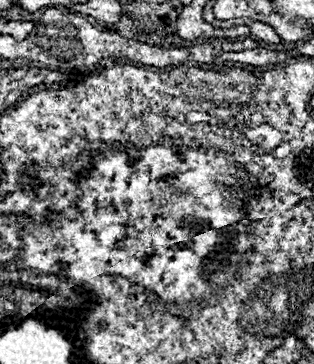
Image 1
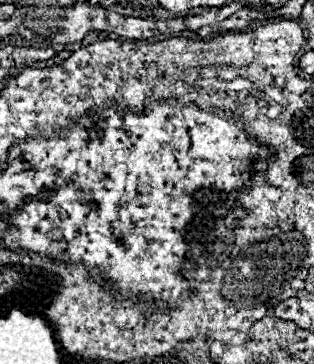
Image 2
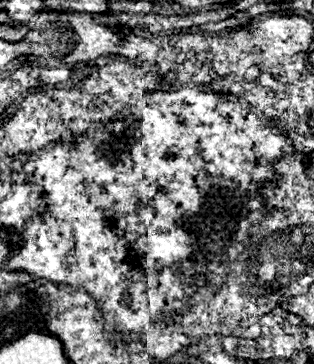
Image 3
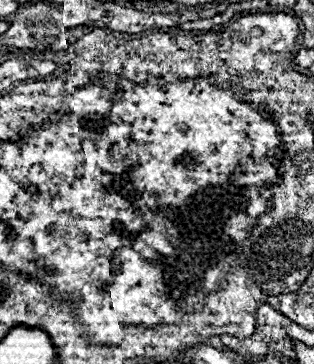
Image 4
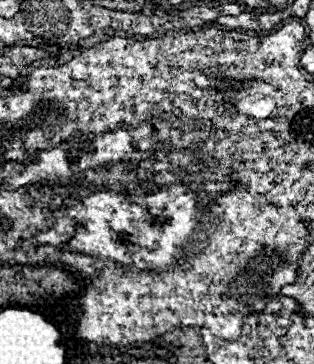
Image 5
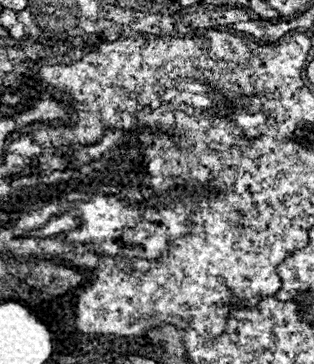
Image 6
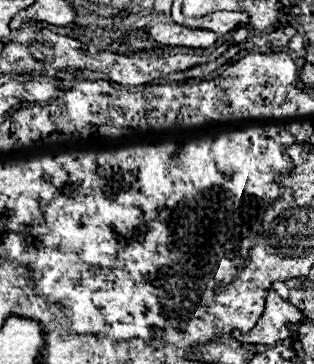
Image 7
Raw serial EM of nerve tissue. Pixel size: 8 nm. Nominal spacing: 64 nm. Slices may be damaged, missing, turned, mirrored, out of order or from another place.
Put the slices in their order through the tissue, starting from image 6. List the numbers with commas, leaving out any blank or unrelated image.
6, 5, 1, 2, 3, 4, 7

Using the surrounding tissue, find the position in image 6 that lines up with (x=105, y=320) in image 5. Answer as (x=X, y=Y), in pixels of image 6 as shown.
(x=94, y=318)

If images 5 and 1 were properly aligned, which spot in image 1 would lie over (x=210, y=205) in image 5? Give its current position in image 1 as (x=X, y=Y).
(x=235, y=230)

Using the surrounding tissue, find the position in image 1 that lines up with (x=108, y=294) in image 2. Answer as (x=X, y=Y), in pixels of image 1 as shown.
(x=127, y=312)

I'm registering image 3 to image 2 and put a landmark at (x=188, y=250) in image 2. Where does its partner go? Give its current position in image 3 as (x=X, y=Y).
(x=198, y=242)

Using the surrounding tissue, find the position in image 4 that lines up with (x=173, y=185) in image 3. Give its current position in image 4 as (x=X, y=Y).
(x=161, y=182)

